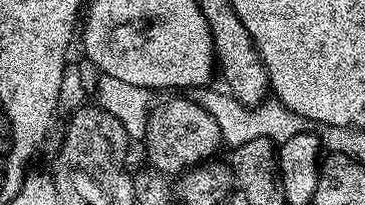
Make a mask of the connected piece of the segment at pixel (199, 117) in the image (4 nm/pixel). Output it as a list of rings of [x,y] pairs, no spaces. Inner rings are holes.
[[[169,96],[166,102],[161,102],[152,107],[149,112],[149,123],[147,132],[143,139],[145,150],[149,153],[148,165],[154,170],[161,171],[166,176],[177,176],[182,172],[191,169],[192,166],[199,166],[203,162],[208,162],[214,157],[217,149],[222,149],[223,143],[219,124],[215,124],[215,116],[207,112],[200,104],[193,101],[189,96]]]

